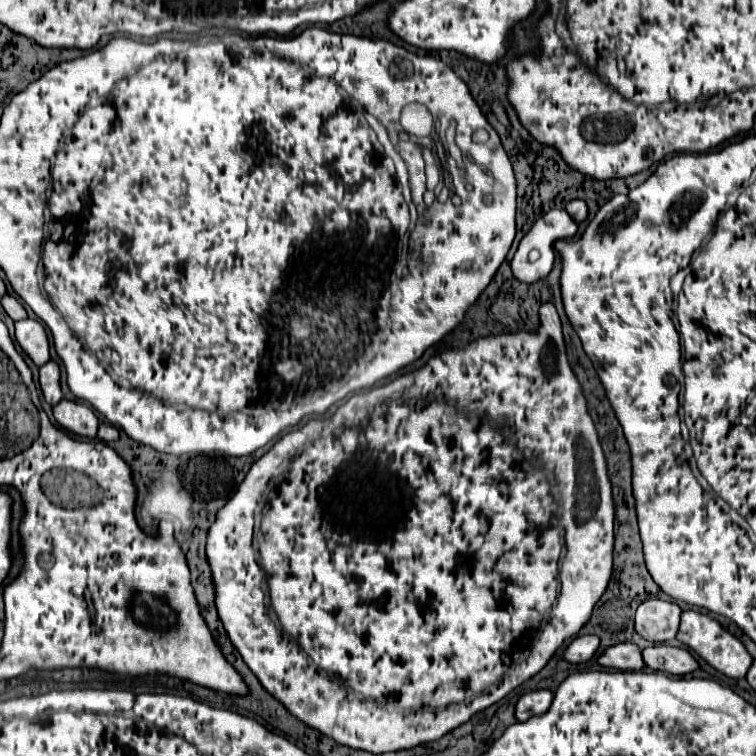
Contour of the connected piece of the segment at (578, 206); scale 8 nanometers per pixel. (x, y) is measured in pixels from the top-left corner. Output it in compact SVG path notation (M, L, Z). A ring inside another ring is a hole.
M572 200L572 202L568 202L568 204L566 204L566 210L568 210L568 214L570 214L576 222L584 222L584 220L588 218L588 206L586 206L586 202L582 202L582 200Z

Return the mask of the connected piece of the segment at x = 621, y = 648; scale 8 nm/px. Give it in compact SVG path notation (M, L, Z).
M616 644L616 646L606 648L598 656L598 664L604 668L616 668L616 670L642 670L644 668L644 660L636 644Z

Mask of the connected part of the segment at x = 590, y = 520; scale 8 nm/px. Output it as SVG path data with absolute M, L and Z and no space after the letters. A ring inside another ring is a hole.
M546 302L546 304L542 304L542 306L540 306L540 322L542 322L542 324L540 324L540 328L538 328L538 330L536 330L536 332L534 332L534 334L532 334L532 332L514 332L514 334L498 334L498 336L488 336L488 338L480 338L480 340L476 340L476 342L472 342L472 344L468 344L468 346L466 346L466 348L458 348L458 350L448 350L448 352L444 352L444 354L440 354L440 356L434 356L434 358L432 358L432 360L428 360L428 364L426 364L426 366L424 366L424 368L420 368L420 370L416 370L416 372L410 372L410 374L404 374L404 376L400 376L400 378L396 378L396 380L392 380L392 381L390 381L390 382L388 382L388 384L386 384L386 386L382 386L382 388L374 388L374 390L370 390L370 392L364 392L364 394L358 394L358 396L352 396L352 398L350 398L350 402L346 402L346 404L344 404L344 406L342 406L342 408L338 408L338 412L336 412L336 414L334 414L334 416L332 416L332 418L330 418L330 420L316 420L316 424L322 424L322 430L320 430L320 436L316 436L316 438L314 438L314 436L312 436L312 442L310 442L310 424L306 424L306 426L303 426L303 427L301 427L301 428L300 428L300 429L295 429L295 431L294 431L294 430L292 430L292 431L290 431L290 432L288 432L288 433L287 433L287 434L285 434L285 435L284 435L284 436L282 436L282 437L281 437L281 438L280 438L280 439L279 439L279 440L278 440L278 441L277 441L277 442L276 442L276 443L275 443L275 444L274 444L274 448L272 448L272 450L270 450L270 452L268 452L268 454L264 454L264 456L262 456L262 458L260 458L260 460L258 460L258 462L256 462L256 464L254 464L254 466L252 466L252 468L250 468L250 472L248 472L248 474L246 474L246 478L244 478L244 482L242 482L242 484L240 484L240 488L238 488L238 492L236 492L236 494L234 494L234 496L232 496L232 498L230 498L230 500L228 500L228 504L226 504L226 506L224 506L224 508L222 508L222 510L220 510L220 512L218 512L218 518L216 518L216 522L214 522L214 526L210 526L210 532L208 532L208 544L206 544L206 554L208 554L208 562L210 562L210 566L212 566L212 576L214 576L214 584L216 584L216 608L218 608L218 616L220 616L220 620L222 620L222 624L224 624L224 628L226 628L226 632L228 632L228 636L230 636L230 640L232 640L232 644L234 644L234 646L236 646L236 648L238 648L238 652L240 652L240 654L242 654L242 658L244 658L244 662L246 662L246 664L248 664L248 668L250 668L250 670L252 670L252 672L254 672L254 674L256 674L256 678L258 678L258 680L260 680L260 682L262 682L262 686L264 686L264 688L266 688L266 690L268 690L268 692L270 692L270 694L272 694L272 696L274 696L274 698L276 698L276 700L280 700L280 702L282 702L282 704L284 704L284 706L286 706L286 708L288 708L288 710L290 710L290 712L292 712L292 714L294 714L294 716L296 716L296 718L298 718L298 720L302 720L302 722L304 722L304 724L308 724L308 726L312 726L312 728L316 728L316 730L320 730L320 732L322 732L322 734L326 734L326 736L328 736L328 738L332 738L332 740L336 740L336 742L338 742L338 744L344 744L344 746L350 746L350 748L358 748L358 750L366 750L366 752L372 752L372 754L382 754L382 752L396 752L396 750L406 750L406 748L414 748L414 746L418 746L418 744L424 744L424 742L432 742L432 740L438 740L438 738L442 738L442 736L444 736L444 734L446 734L446 732L450 732L450 730L454 730L454 728L458 728L458 726L460 726L460 724L464 724L464 722L468 722L468 720L470 720L470 718L472 718L472 714L476 714L476 712L480 712L480 710L484 710L484 708L488 708L488 706L492 706L492 704L496 704L496 702L498 702L498 700L502 700L502 698L504 698L504 696L506 696L506 694L508 694L508 692L512 692L512 690L514 690L514 688L516 688L516 686L520 686L520 684L522 684L522 682L526 682L526 680L528 680L528 678L532 678L532 676L534 676L534 674L536 674L536 672L540 672L540 670L542 670L542 668L544 668L544 666L546 666L546 662L548 662L548 660L550 660L550 656L552 656L552 654L554 654L554 652L556 652L556 650L558 650L558 648L560 648L560 646L562 646L562 644L564 644L564 640L568 640L568 638L570 638L570 636L574 636L574 634L576 634L576 632L578 632L578 630L580 630L580 628L582 628L582 626L584 626L584 624L586 624L586 622L588 622L588 618L590 618L590 614L592 614L592 608L594 608L594 604L596 604L596 602L598 602L598 600L600 600L600 596L602 596L602 594L604 594L604 590L606 590L606 586L608 586L608 580L610 580L610 576L612 576L612 552L610 552L610 550L612 550L612 546L614 546L614 532L612 532L612 528L614 528L614 506L612 506L612 494L610 494L610 480L608 480L608 474L606 474L606 460L604 460L604 452L602 452L602 448L600 448L600 442L598 442L598 436L596 436L596 428L594 428L594 424L592 424L592 418L590 418L590 416L588 416L588 412L586 412L586 400L584 400L584 396L582 396L582 392L580 392L580 384L578 384L578 380L576 380L576 376L574 376L574 372L572 372L572 368L570 368L570 366L568 366L568 358L566 358L566 346L564 346L564 340L562 340L562 328L560 328L560 318L558 318L558 312L556 312L556 306L554 306L554 304L552 304L552 302ZM258 508L264 508L264 512L262 512L262 522L260 522L260 534L258 534L258 546L256 546L256 544L254 544L254 530L256 530L256 510L258 510ZM262 568L264 568L264 570L266 570L266 572L268 572L268 574L270 574L270 578L268 578L268 584L270 584L270 606L272 606L272 610L274 610L274 612L276 612L276 614L278 614L278 618L280 618L280 622L282 622L282 630L284 630L284 632L286 632L286 634L288 634L288 636L290 636L290 638L292 638L292 640L294 640L294 642L296 642L296 644L298 644L298 646L300 646L300 650L294 650L294 646L290 646L290 638L286 638L286 634L282 634L282 630L280 630L280 626L278 626L278 630L276 630L276 624L272 624L272 614L266 614L266 612L270 612L270 606L266 606L266 586L262 586Z

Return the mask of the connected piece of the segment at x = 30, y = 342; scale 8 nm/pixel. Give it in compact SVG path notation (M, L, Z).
M32 318L18 320L16 322L16 340L36 366L42 366L46 364L46 360L50 360L48 336L46 336L44 326L38 320L32 320Z

